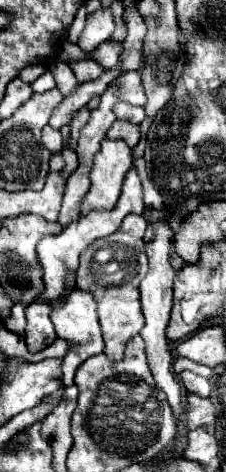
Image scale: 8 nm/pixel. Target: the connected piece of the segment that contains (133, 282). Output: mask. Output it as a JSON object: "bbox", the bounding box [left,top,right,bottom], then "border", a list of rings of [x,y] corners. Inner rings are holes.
{"bbox":[76,213,147,361],"border":[[[131,213],[129,217],[123,219],[121,227],[113,235],[103,237],[85,249],[76,270],[77,281],[83,283],[81,287],[85,287],[85,289],[87,289],[87,274],[90,273],[91,267],[93,267],[93,281],[97,281],[101,287],[111,287],[103,288],[105,295],[95,295],[97,305],[99,305],[99,323],[101,323],[103,341],[105,341],[103,353],[111,361],[119,361],[121,357],[125,357],[125,347],[127,347],[129,339],[135,337],[143,329],[143,313],[141,313],[141,305],[139,305],[137,285],[141,283],[141,279],[147,273],[147,257],[145,257],[145,243],[143,243],[145,227],[147,227],[145,217]],[[99,249],[111,249],[109,263],[99,263],[95,259],[95,253]]]}

